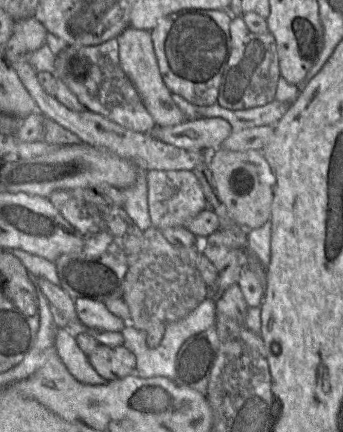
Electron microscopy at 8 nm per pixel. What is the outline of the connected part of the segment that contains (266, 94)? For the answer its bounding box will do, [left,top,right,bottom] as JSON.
[217,17,281,110]

